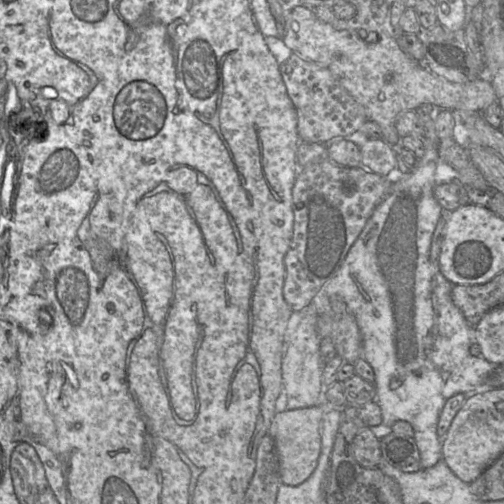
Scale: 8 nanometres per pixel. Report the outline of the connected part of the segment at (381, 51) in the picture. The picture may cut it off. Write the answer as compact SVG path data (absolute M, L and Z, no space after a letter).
M305 5L296 6L284 12L283 42L285 45L305 60L315 62L327 68L364 108L368 120L376 122L382 132L382 139L391 146L397 146L401 137L395 128L398 116L405 111L412 111L422 104L433 104L441 109L458 111L479 111L497 100L495 90L487 78L477 79L467 83L453 83L423 68L412 57L400 48L397 40L389 33L378 35L376 42L367 42L365 30L337 30L330 24L317 18L313 9Z

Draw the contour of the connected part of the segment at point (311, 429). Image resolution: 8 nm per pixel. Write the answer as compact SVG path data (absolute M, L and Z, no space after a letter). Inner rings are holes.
M323 401L313 407L286 410L275 414L268 434L275 443L282 483L289 486L300 485L314 472L321 454L323 417L327 412L336 409L338 408L333 404Z

